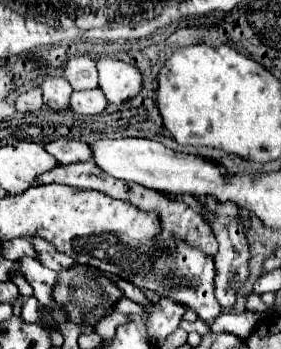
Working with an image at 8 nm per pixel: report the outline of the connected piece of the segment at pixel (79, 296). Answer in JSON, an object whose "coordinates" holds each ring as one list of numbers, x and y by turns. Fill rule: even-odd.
{"coordinates":[[75,265,69,271,61,271,53,291,53,297,61,303,61,309,69,313,69,319,75,323,85,323,89,327,93,327,101,317,109,315,111,305,119,299,119,295,121,295,121,289,115,287,109,281,109,277,103,277,99,271,87,265]]}

